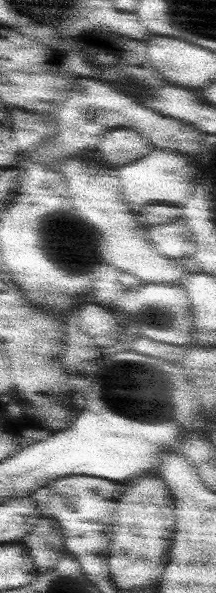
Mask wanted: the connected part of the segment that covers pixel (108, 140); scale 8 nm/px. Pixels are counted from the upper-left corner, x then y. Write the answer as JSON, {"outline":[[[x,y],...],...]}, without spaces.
{"outline":[[[109,129],[99,143],[99,150],[107,162],[129,164],[145,158],[153,150],[150,138],[139,134],[135,129]]]}

